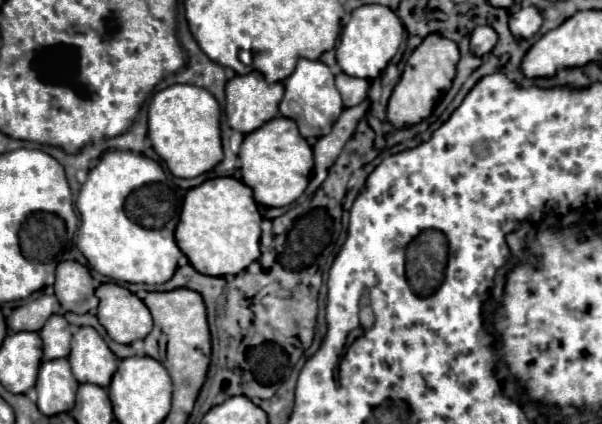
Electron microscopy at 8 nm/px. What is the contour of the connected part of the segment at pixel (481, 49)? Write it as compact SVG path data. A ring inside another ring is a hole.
M478 26L472 32L472 40L470 40L470 48L476 56L484 56L488 52L492 52L492 48L498 42L498 34L490 28L490 26Z

